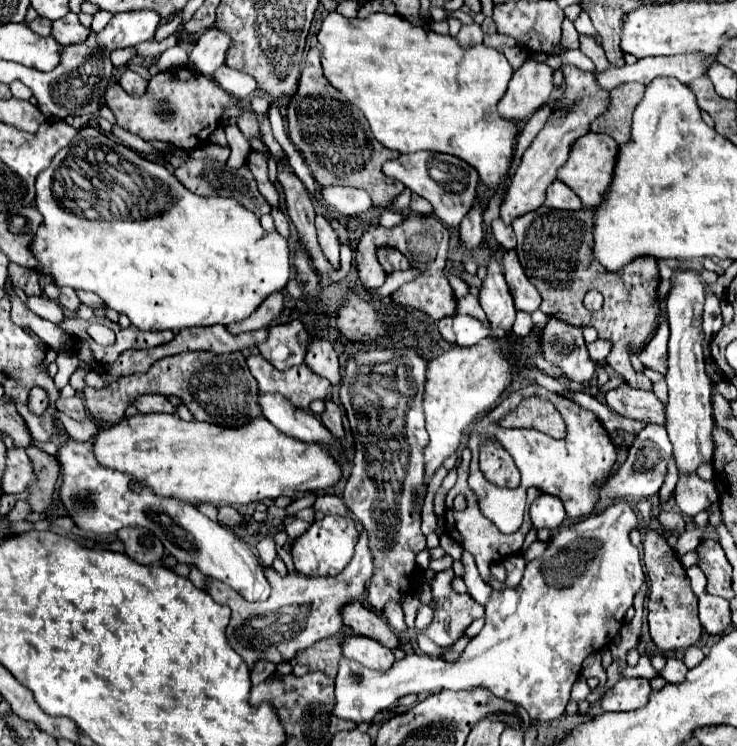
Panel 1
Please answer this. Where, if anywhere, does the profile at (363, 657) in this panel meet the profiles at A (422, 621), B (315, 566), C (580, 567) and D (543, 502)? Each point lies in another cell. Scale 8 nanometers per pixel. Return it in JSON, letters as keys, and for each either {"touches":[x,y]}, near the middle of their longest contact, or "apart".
{"A":"apart","B":"apart","C":{"touches":[365,666]},"D":"apart"}

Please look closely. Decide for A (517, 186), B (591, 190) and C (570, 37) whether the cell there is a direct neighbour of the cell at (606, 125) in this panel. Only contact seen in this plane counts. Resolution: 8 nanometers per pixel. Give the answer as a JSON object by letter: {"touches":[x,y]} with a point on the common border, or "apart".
{"A":{"touches":[602,113]},"B":{"touches":[606,134]},"C":"apart"}

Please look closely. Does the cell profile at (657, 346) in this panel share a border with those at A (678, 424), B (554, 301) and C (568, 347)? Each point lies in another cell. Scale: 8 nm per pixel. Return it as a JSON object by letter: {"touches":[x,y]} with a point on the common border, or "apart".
{"A":{"touches":[668,342]},"B":{"touches":[652,335]},"C":"apart"}

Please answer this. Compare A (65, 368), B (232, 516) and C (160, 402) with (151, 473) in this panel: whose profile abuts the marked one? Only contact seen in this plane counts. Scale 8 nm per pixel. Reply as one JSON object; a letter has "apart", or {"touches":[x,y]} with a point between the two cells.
{"A":"apart","B":{"touches":[228,505]},"C":{"touches":[157,412]}}

